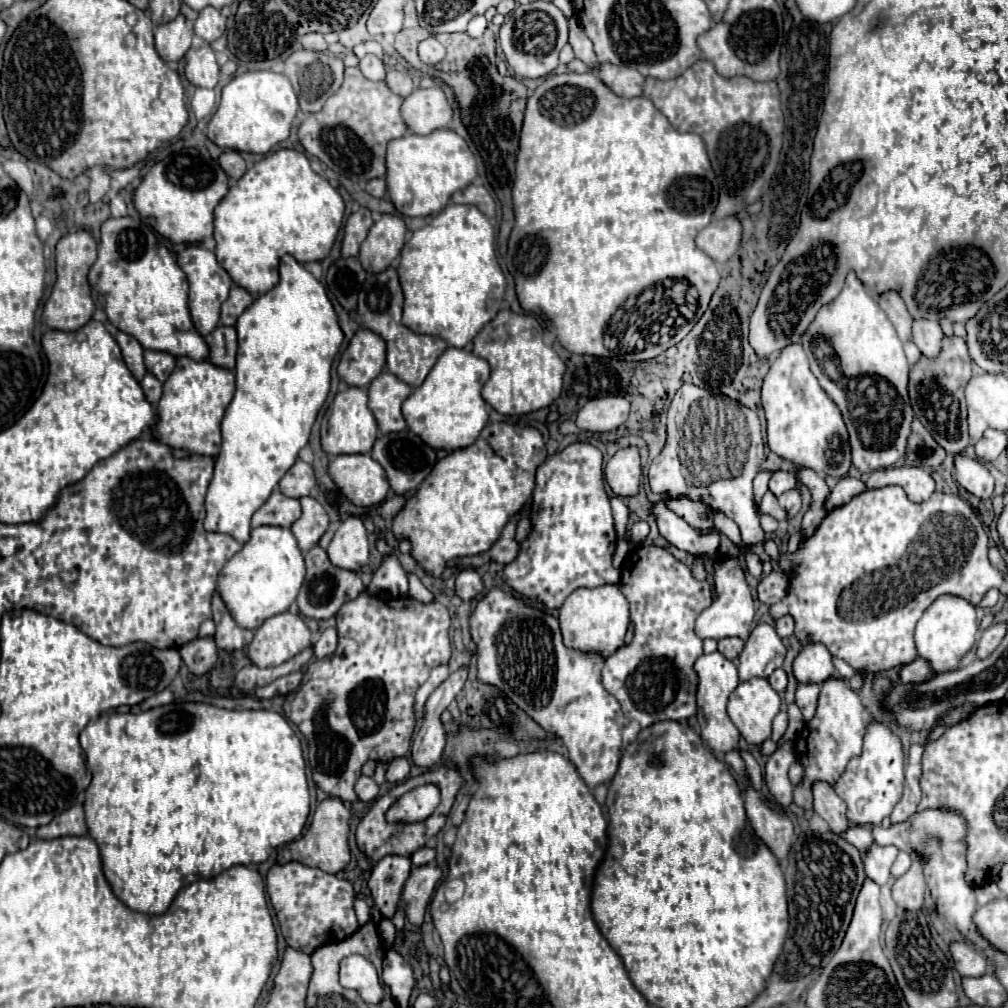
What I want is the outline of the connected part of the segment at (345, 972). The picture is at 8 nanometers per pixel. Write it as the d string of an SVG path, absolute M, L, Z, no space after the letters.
M360 954L346 956L340 962L340 984L356 990L366 1004L380 1004L384 1000L384 988L376 966Z

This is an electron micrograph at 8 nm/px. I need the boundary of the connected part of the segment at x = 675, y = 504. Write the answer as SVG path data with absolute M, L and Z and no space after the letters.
M680 496L680 498L668 498L668 506L692 526L698 526L704 530L712 526L712 512L702 502L694 502L685 496Z

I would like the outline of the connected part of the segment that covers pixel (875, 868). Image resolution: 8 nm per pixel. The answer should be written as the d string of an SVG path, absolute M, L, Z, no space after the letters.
M872 846L868 850L868 854L864 856L864 868L866 868L866 876L884 886L890 878L890 866L896 860L898 848L896 846Z

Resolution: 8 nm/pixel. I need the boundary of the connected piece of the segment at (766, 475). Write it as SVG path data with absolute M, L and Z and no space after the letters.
M760 470L756 474L756 478L754 478L754 498L756 498L756 502L766 494L766 486L768 486L772 474L774 474L772 470Z

